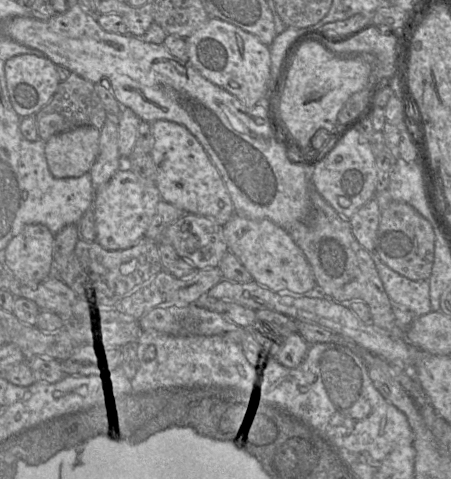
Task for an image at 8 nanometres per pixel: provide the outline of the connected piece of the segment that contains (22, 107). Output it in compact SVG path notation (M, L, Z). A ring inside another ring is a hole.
M17 55L6 61L4 69L11 104L21 118L36 115L52 99L61 82L56 64L47 57Z

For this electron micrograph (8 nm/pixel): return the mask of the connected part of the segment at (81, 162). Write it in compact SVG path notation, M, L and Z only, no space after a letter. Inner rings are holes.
M80 126L51 136L45 144L49 170L55 178L80 177L90 172L99 151L100 130Z

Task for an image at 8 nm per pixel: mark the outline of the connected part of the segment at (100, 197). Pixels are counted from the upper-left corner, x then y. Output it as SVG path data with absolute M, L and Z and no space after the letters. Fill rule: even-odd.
M122 165L110 181L95 191L93 202L97 230L95 241L106 250L123 250L134 246L145 236L161 199L153 180L141 177L127 165Z

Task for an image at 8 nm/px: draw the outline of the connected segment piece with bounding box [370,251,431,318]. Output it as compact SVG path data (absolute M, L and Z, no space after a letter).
M370 251L370 254L375 263L384 289L391 302L394 304L394 307L401 307L406 309L412 312L416 318L431 312L429 295L430 286L428 279L418 281L410 280L389 268L385 263L383 263L375 251Z

